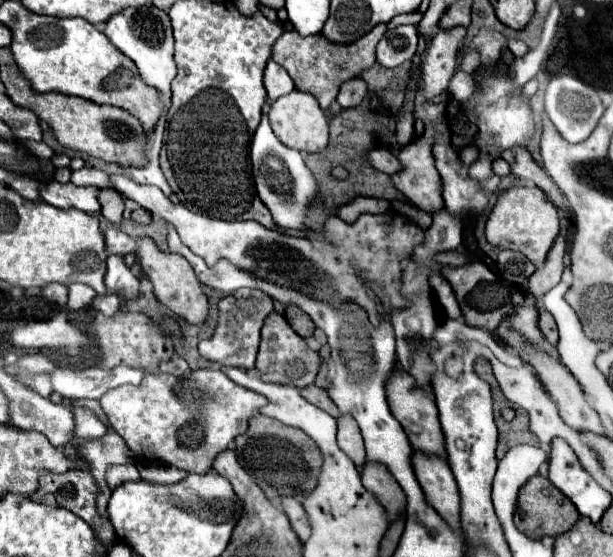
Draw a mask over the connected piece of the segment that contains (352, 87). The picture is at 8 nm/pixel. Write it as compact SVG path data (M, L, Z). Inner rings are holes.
M355 78L355 80L349 80L349 82L345 82L341 86L337 102L343 108L353 108L353 106L357 106L365 98L365 94L367 94L367 84L361 78Z

